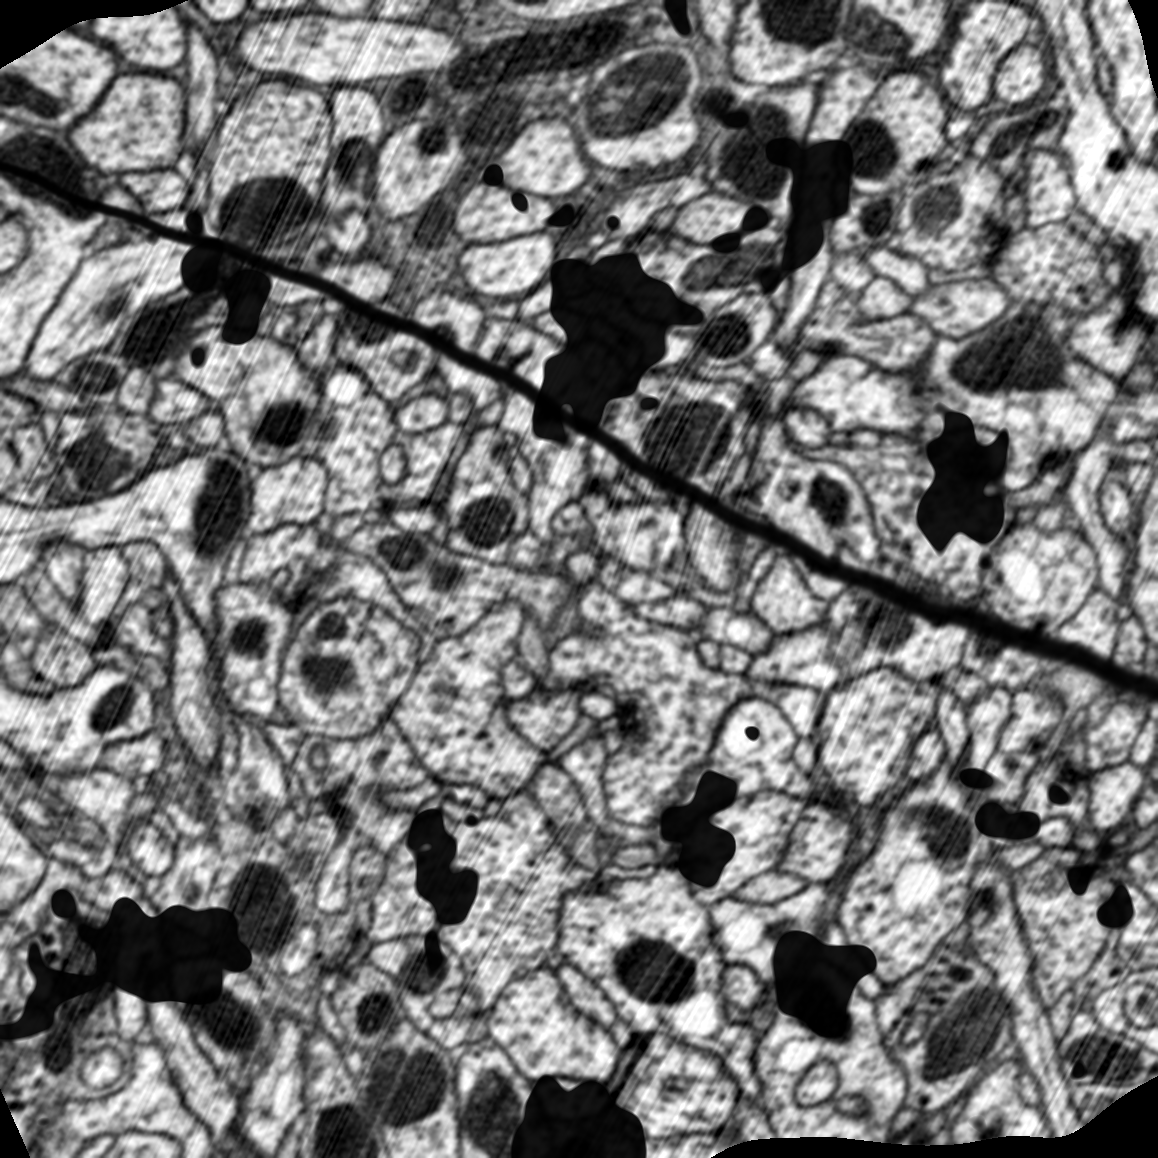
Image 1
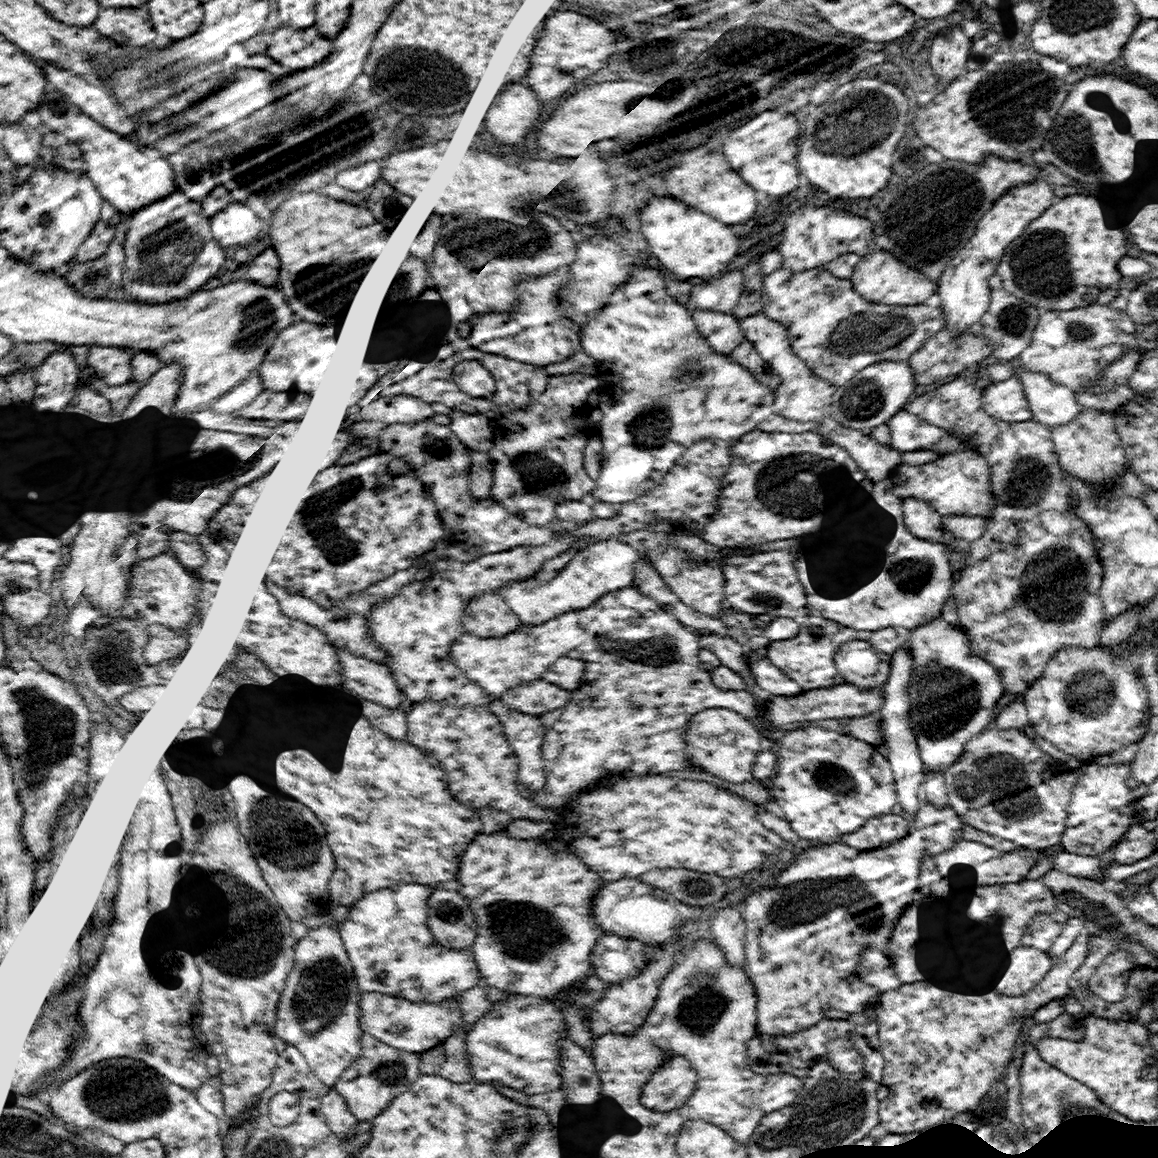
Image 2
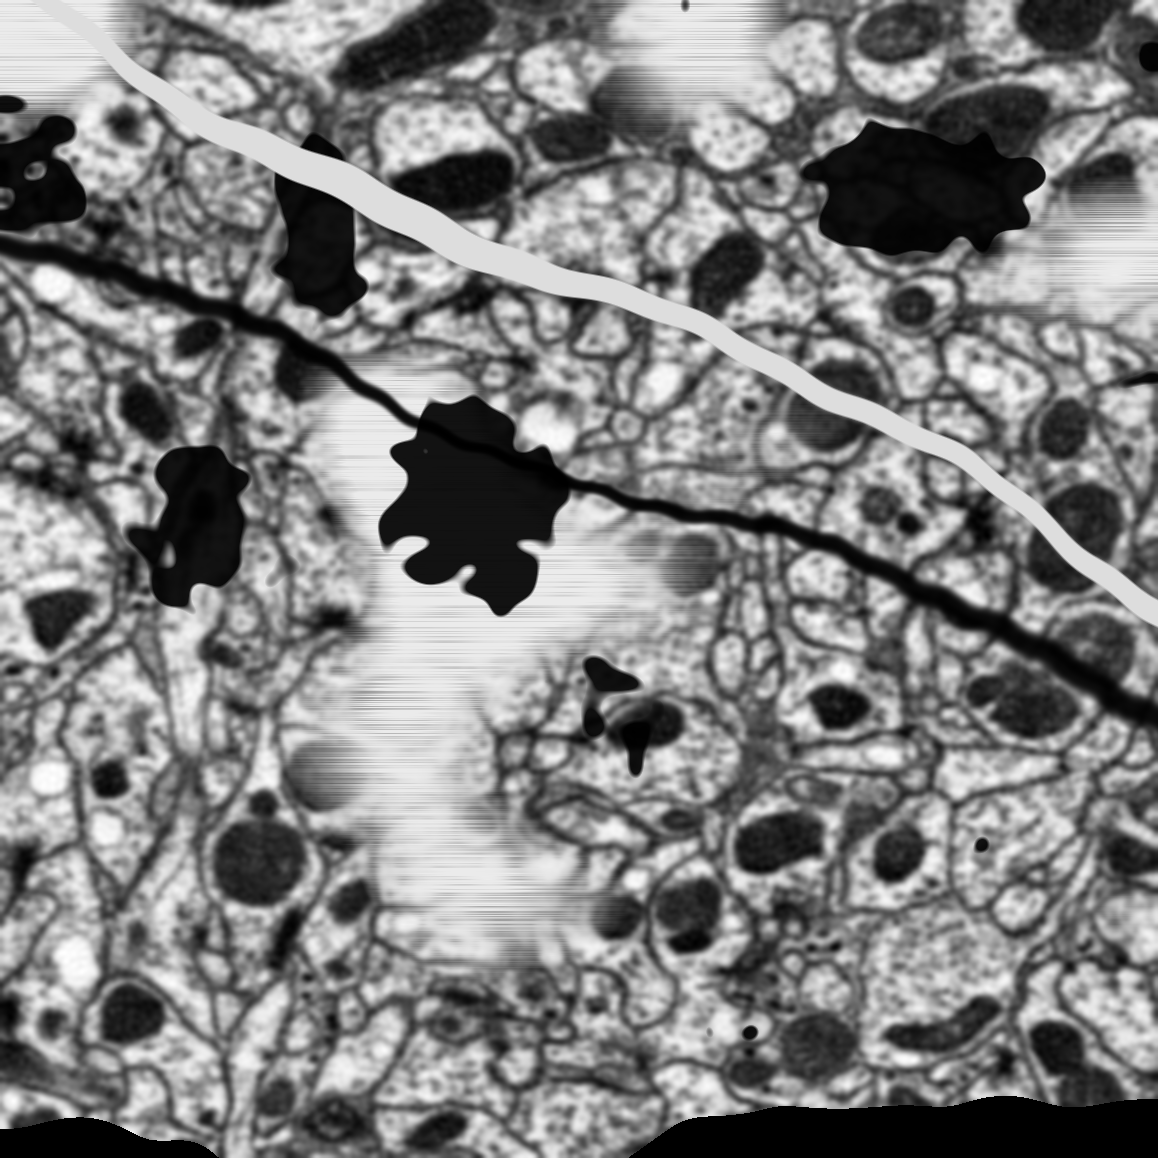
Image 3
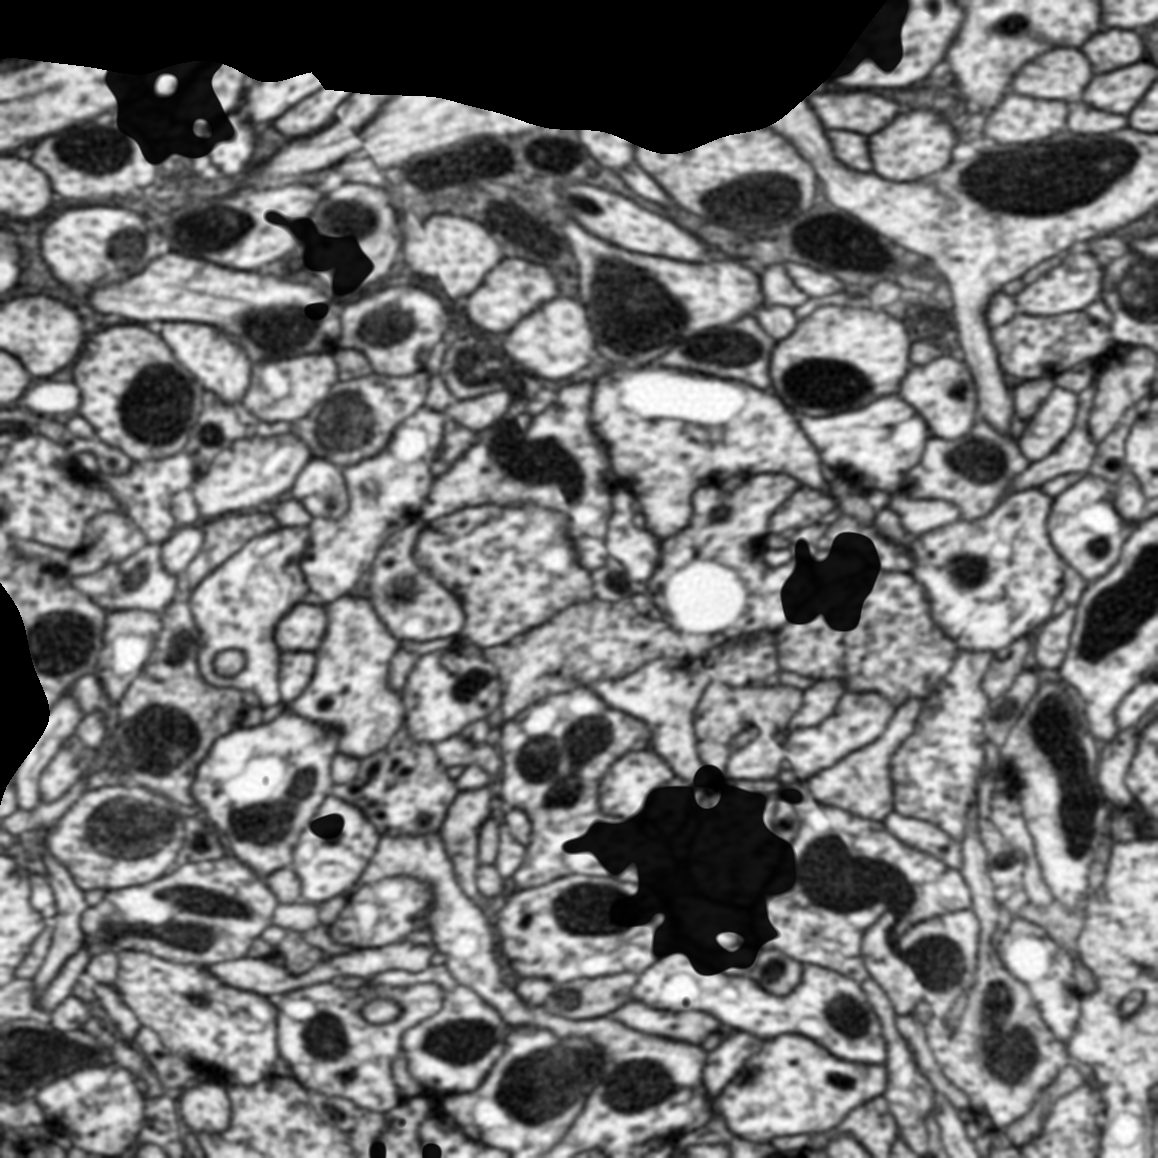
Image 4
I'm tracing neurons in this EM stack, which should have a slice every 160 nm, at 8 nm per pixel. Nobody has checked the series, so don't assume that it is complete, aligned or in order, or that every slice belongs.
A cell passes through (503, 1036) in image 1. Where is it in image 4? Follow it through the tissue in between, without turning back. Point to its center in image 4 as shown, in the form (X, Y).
(831, 1010)

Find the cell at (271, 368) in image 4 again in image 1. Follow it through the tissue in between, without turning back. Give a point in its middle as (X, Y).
(713, 218)

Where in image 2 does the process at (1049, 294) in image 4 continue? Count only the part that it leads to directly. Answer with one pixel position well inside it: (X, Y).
(136, 177)

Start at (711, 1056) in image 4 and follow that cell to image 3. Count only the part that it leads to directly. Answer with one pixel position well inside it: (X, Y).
(551, 954)

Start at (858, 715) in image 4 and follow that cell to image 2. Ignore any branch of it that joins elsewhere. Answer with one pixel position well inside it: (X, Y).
(344, 622)

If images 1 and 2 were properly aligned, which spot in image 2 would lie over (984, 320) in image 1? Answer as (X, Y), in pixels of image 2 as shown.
(1099, 450)

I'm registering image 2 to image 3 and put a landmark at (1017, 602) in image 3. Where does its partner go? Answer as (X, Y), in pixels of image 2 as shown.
(1012, 638)

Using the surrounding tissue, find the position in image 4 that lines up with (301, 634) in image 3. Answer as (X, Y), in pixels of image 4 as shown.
(950, 828)

